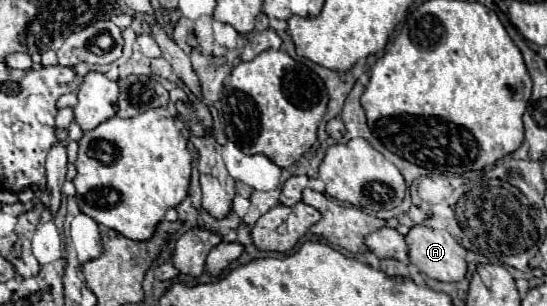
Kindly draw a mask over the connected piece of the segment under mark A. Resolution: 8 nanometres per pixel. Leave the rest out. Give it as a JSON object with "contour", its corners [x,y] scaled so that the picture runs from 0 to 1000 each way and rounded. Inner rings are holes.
{"contour":[[[757,735],[742,794],[750,807],[750,853],[782,905],[797,918],[845,918],[852,899],[852,814],[819,761]]]}

